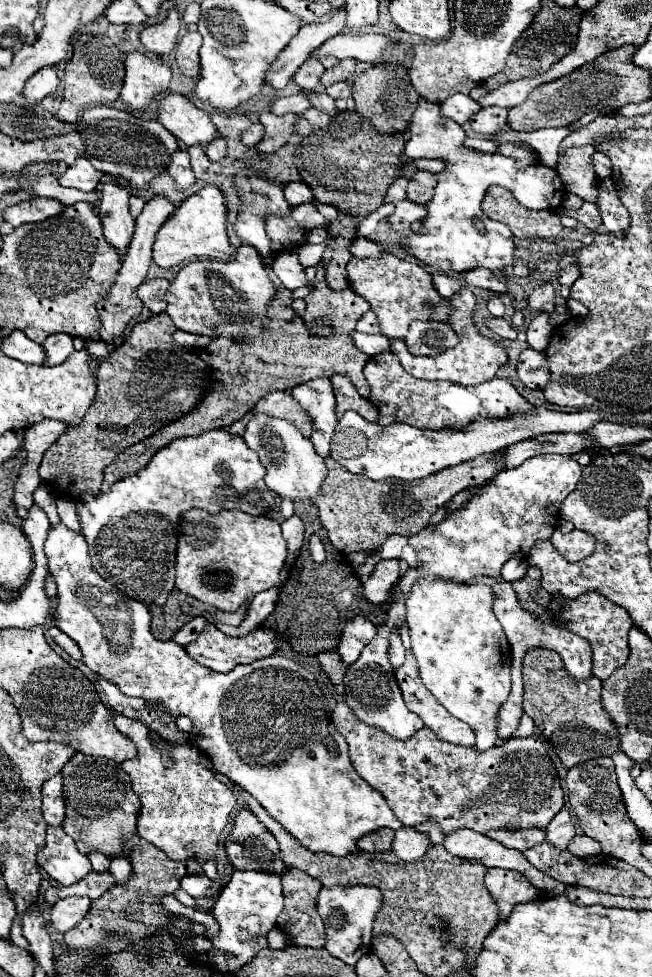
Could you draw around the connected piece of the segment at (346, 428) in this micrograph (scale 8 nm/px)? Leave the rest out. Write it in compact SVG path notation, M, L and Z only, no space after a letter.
M536 407L536 411L532 415L512 415L508 419L478 419L474 423L470 423L468 427L464 427L462 431L422 431L422 429L414 429L410 425L404 423L394 423L394 425L378 425L378 423L370 423L364 417L360 417L356 411L346 411L342 419L338 419L336 425L336 443L330 445L330 457L336 459L340 465L344 465L350 473L358 473L364 475L368 479L374 481L382 481L382 479L402 479L402 481L414 481L414 479L422 479L430 473L436 473L444 467L452 467L470 459L476 459L478 455L484 453L492 453L498 451L506 445L512 445L516 441L522 439L532 439L536 435L544 435L544 433L584 433L592 423L600 421L602 415L596 411L578 411L578 413L562 413L562 411L550 411L544 407Z

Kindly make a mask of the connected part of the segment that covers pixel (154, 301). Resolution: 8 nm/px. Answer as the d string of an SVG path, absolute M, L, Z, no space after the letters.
M150 279L150 281L144 281L136 293L142 299L144 307L148 307L152 313L162 313L166 311L164 295L168 291L168 285L170 285L168 279Z

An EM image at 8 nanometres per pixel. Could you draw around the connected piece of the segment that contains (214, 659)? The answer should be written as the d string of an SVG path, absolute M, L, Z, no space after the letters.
M206 625L204 631L198 635L198 639L192 641L190 645L186 645L186 651L200 665L210 667L212 671L218 671L218 673L228 673L238 663L252 663L262 657L270 657L276 651L276 635L270 629L258 627L256 631L248 633L246 637L228 637L218 627Z

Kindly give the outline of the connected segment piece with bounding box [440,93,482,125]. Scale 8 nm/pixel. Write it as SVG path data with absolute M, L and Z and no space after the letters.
M454 93L444 101L444 105L440 105L440 109L444 111L444 115L450 115L452 119L456 119L456 123L464 125L474 113L482 109L482 105L464 93Z

